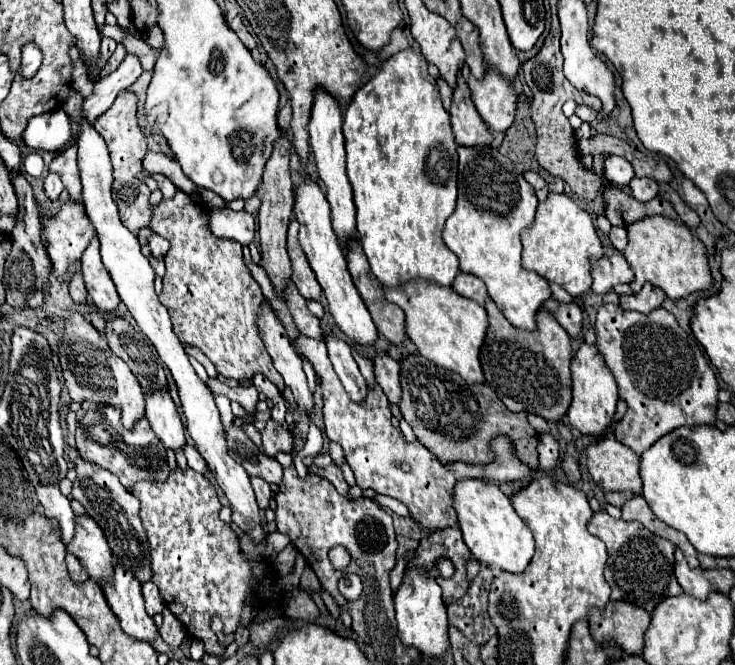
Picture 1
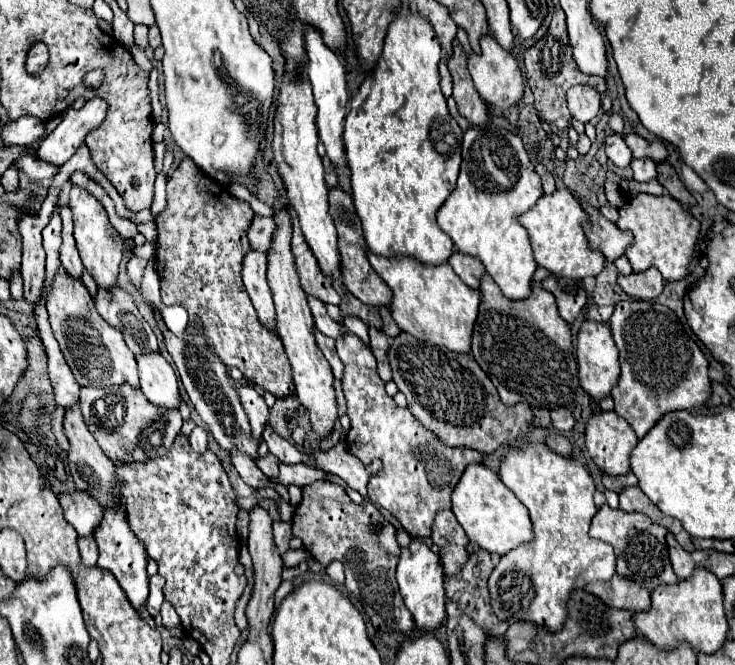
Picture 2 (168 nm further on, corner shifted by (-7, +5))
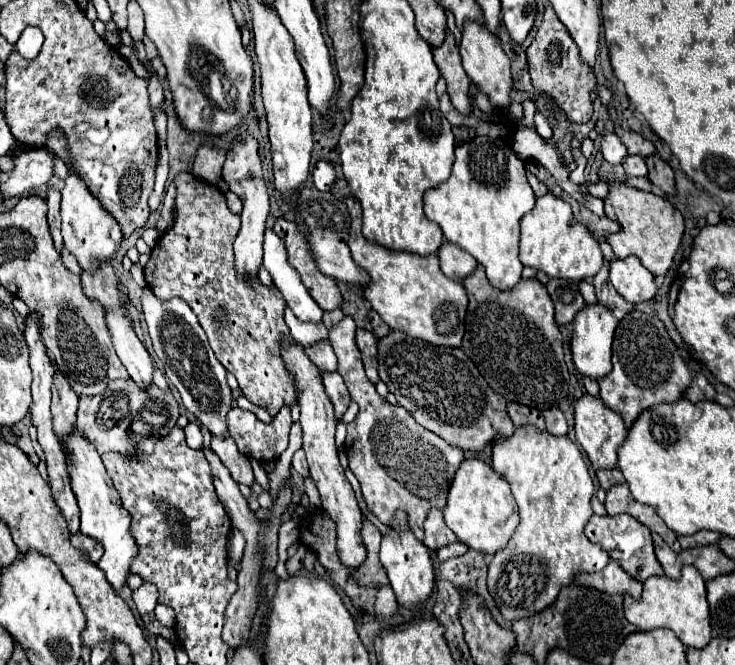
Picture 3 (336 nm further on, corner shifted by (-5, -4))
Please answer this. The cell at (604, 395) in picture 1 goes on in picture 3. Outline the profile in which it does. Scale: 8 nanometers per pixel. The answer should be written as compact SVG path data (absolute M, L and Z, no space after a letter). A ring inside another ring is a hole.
M599 303L587 305L585 309L581 309L581 315L577 315L573 319L571 353L573 353L575 367L583 377L599 381L601 377L609 375L609 371L611 371L611 343L613 343L615 327L617 327L617 319L613 317L613 313Z

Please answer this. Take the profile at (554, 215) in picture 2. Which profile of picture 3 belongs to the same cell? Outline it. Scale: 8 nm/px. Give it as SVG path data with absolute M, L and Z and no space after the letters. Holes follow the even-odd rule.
M547 193L539 197L535 207L523 215L521 219L521 251L519 259L525 267L535 267L543 271L547 277L569 279L569 281L585 281L599 273L603 265L603 255L599 243L593 235L583 227L573 223L571 205L555 195Z

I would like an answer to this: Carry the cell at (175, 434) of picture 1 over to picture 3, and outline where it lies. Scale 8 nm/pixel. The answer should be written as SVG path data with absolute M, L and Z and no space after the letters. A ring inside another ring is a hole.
M113 309L105 313L107 327L113 335L115 351L129 371L131 379L141 387L149 389L153 385L153 357L145 349L145 345L139 341L139 337L133 333L129 321L125 319L121 309Z

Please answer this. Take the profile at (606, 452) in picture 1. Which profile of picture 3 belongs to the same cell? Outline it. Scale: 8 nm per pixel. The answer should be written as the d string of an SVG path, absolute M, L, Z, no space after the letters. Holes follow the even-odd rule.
M585 393L575 403L575 435L577 435L577 441L581 443L583 451L587 453L591 467L595 471L599 471L599 469L613 469L617 465L617 451L627 437L627 429L625 429L621 417L617 417L617 413L613 413L611 409L605 409L605 405L599 397L591 397Z

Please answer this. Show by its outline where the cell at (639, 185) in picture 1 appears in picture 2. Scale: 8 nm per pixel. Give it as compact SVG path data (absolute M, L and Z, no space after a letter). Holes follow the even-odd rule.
M633 158L631 170L633 170L633 178L639 182L647 182L647 180L653 180L657 176L655 162L647 160L647 158Z

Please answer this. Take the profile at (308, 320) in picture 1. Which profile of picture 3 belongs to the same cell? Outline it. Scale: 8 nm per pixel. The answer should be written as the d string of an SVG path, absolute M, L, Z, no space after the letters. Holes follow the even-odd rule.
M323 371L321 377L323 377L325 389L327 389L327 393L329 393L331 401L333 401L337 419L341 419L341 415L345 413L345 409L349 407L349 401L351 401L349 391L347 391L347 387L345 387L345 381L343 381L343 377L341 377L337 371L333 371L333 373L331 373L331 371Z

